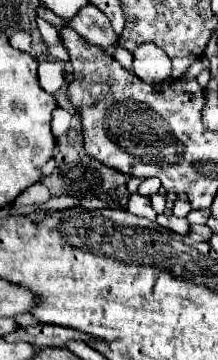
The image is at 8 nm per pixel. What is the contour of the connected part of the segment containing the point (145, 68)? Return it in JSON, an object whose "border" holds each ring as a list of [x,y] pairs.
{"border":[[[153,44],[141,46],[141,50],[133,52],[133,72],[147,84],[155,84],[171,78],[171,62],[169,56]]]}

